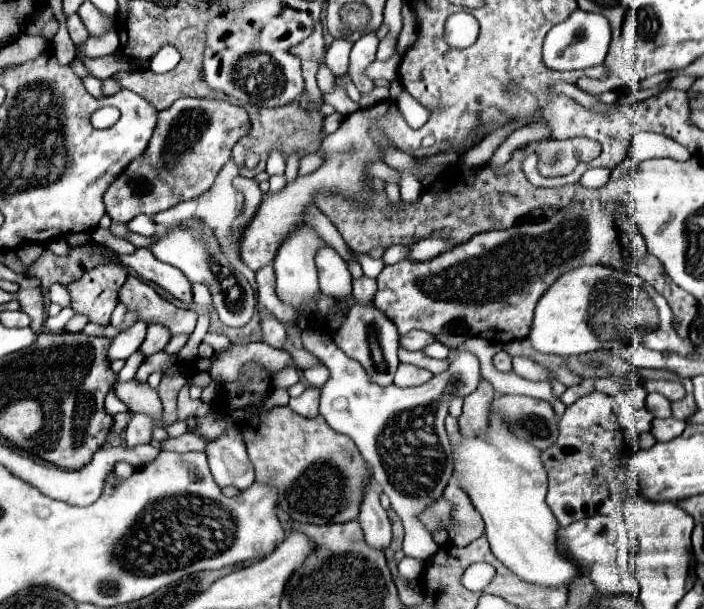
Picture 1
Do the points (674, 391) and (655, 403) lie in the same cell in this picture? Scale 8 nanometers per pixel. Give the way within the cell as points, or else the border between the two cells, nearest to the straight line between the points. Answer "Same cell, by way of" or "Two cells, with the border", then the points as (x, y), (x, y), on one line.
Two cells, with the border (647, 393), (661, 393), (662, 395), (664, 395), (664, 397), (667, 397), (671, 401), (671, 404)

